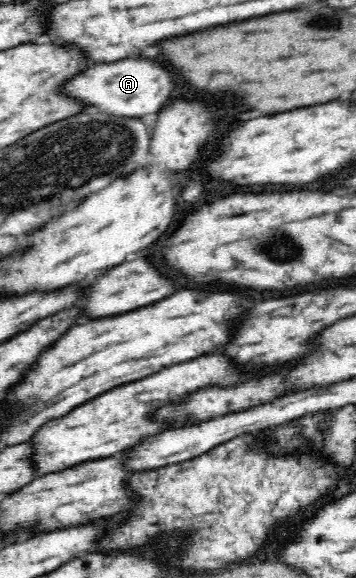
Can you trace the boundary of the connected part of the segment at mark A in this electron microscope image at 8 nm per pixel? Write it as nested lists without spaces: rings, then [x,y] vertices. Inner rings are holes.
[[[131,58],[113,64],[95,64],[93,68],[85,70],[83,74],[75,76],[69,84],[65,84],[63,90],[67,92],[67,96],[73,96],[89,106],[97,106],[107,114],[139,118],[145,114],[157,114],[161,106],[167,102],[173,88],[175,78],[167,66],[159,64],[157,60]]]

